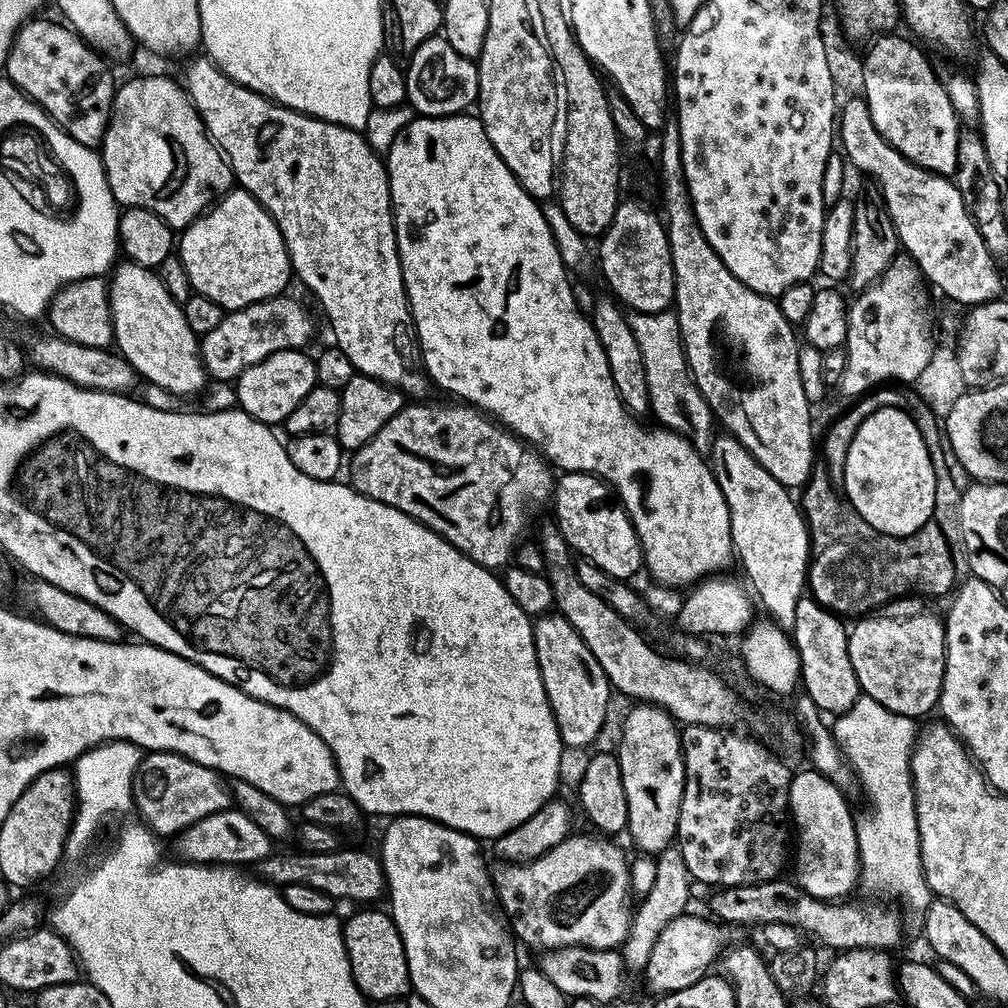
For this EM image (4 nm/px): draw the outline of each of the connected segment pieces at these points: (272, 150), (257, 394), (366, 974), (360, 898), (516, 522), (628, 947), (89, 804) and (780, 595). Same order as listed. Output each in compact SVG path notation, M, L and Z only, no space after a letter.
M197 55L185 64L188 65L184 68L184 80L182 79L184 91L192 99L192 105L196 108L196 113L199 114L213 144L223 152L224 159L231 164L235 183L243 191L250 193L272 215L272 221L278 226L284 239L295 279L300 279L316 295L316 300L320 303L329 326L332 327L332 336L336 339L333 340L335 347L340 348L342 354L346 354L346 358L350 358L359 375L381 380L383 384L389 384L408 398L427 397L424 395L427 394L428 388L430 389L430 381L428 373L421 370L420 341L416 338L416 324L412 321L412 308L408 305L408 295L404 289L404 275L400 269L400 255L396 249L396 222L385 161L369 146L368 141L357 129L343 128L340 124L331 124L325 120L318 120L314 116L306 116L303 112L293 112L291 108L281 108L261 92L244 88L238 82L231 80L221 68L208 59L207 55Z
M304 350L272 352L262 362L247 368L234 381L235 403L255 420L261 420L269 426L283 425L290 410L302 403L318 383L315 359L311 355L308 357L308 354Z
M356 910L352 917L343 921L344 945L350 958L350 970L354 974L354 982L358 990L369 1001L386 998L407 997L410 992L408 967L406 966L406 950L402 946L402 938L394 926L391 915L384 912L368 912L372 910Z
M342 846L337 852L318 854L317 852L284 852L273 854L260 861L258 865L259 879L265 884L283 886L297 884L298 886L314 886L314 890L322 890L327 896L340 900L357 900L357 905L368 906L371 900L385 895L386 881L384 866L380 863L379 855L363 852L360 848Z
M428 402L409 403L398 414L394 414L394 418L390 418L390 422L386 422L386 426L382 426L382 430L378 430L378 434L374 434L374 438L370 438L370 442L366 442L366 446L357 448L351 453L350 468L352 464L352 477L350 477L350 483L363 496L374 498L410 518L414 518L420 524L426 525L431 532L438 533L442 539L449 540L457 550L467 554L475 564L480 564L489 570L503 569L513 559L517 545L521 543L524 536L522 535L524 527L527 526L528 519L532 516L532 508L546 503L547 500L549 503L553 499L553 469L532 445L525 444L520 437L512 435L511 432L505 430L497 421L493 420L491 416L481 412L479 408L473 408L464 402L457 403L457 408L443 408L440 404L424 403Z
M675 846L667 848L666 851L657 855L655 861L654 884L650 888L650 894L644 896L639 908L637 906L635 909L632 923L628 928L628 936L620 948L625 969L629 973L636 972L638 974L644 970L649 962L650 951L654 948L654 942L657 941L658 935L669 922L687 911L686 906L690 898L692 879L686 870L680 849Z
M114 740L111 744L100 744L83 752L74 762L76 801L66 847L69 857L78 855L95 838L103 820L108 820L119 812L133 811L132 779L141 755L141 749L136 745L125 740Z
M720 434L710 447L712 473L730 510L735 559L740 560L755 599L764 603L773 624L791 630L798 602L805 595L810 563L808 522L793 493L757 462L738 438Z

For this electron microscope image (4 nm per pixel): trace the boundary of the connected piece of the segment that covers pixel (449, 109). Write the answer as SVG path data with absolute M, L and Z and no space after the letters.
M437 34L432 36L418 50L414 50L412 56L407 57L406 71L406 90L408 91L407 103L411 104L412 109L420 116L459 116L467 113L468 108L477 103L480 87L478 86L478 70L476 69L477 61L471 56L458 54L450 42L444 40L443 35Z

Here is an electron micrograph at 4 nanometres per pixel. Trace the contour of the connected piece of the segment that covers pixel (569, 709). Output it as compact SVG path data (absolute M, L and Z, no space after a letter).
M559 614L535 617L532 637L542 686L556 719L561 745L568 749L584 748L594 743L608 716L608 699L614 696L602 666L598 666L598 658L590 654L590 646L582 642L578 630Z

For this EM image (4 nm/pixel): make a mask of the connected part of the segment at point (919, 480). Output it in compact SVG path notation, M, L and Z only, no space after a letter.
M885 406L866 418L850 444L846 456L845 478L842 487L847 503L874 530L891 536L909 536L932 520L934 510L935 474L926 442L913 417L903 408Z

